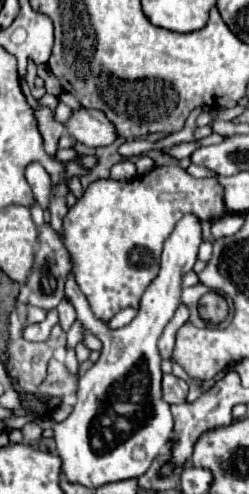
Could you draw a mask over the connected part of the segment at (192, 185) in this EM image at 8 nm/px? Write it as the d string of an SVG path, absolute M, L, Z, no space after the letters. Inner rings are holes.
M170 164L170 166L156 166L150 174L136 176L134 180L128 180L128 182L118 182L118 180L106 178L106 180L96 180L96 182L92 182L92 184L86 188L86 192L82 194L82 198L80 198L80 200L68 210L68 214L64 216L64 246L68 248L68 252L70 252L70 256L72 256L72 262L74 262L72 272L74 272L76 284L80 286L82 294L88 298L88 304L90 304L90 308L92 308L92 312L94 312L96 318L108 322L116 312L120 312L120 308L128 308L128 306L138 308L140 296L144 294L146 286L152 282L154 274L158 272L158 258L160 258L160 254L162 254L162 244L164 244L164 240L170 236L170 232L174 230L176 222L178 222L184 214L194 214L200 222L214 222L214 220L222 218L222 216L226 214L226 208L224 208L224 188L220 186L220 182L218 182L216 178L194 178L194 176L190 176L184 168L180 168L180 166L176 166L176 164Z

